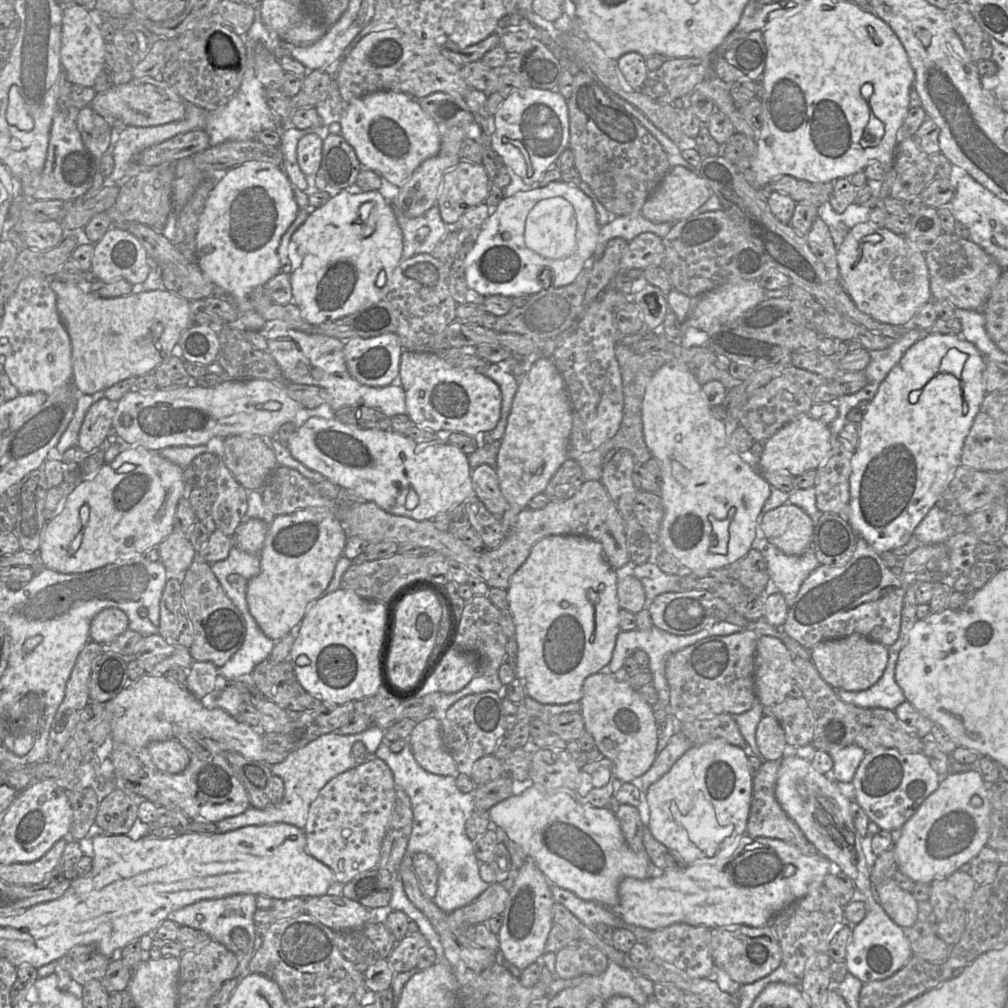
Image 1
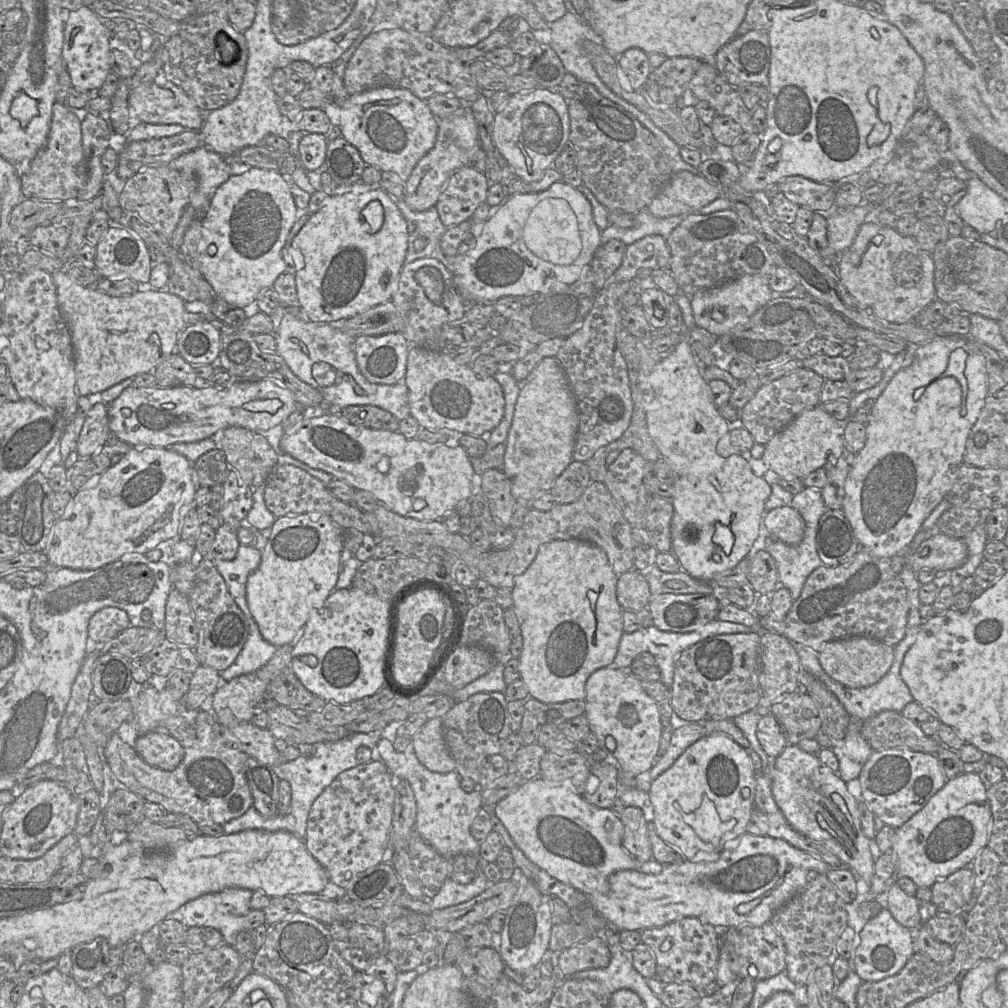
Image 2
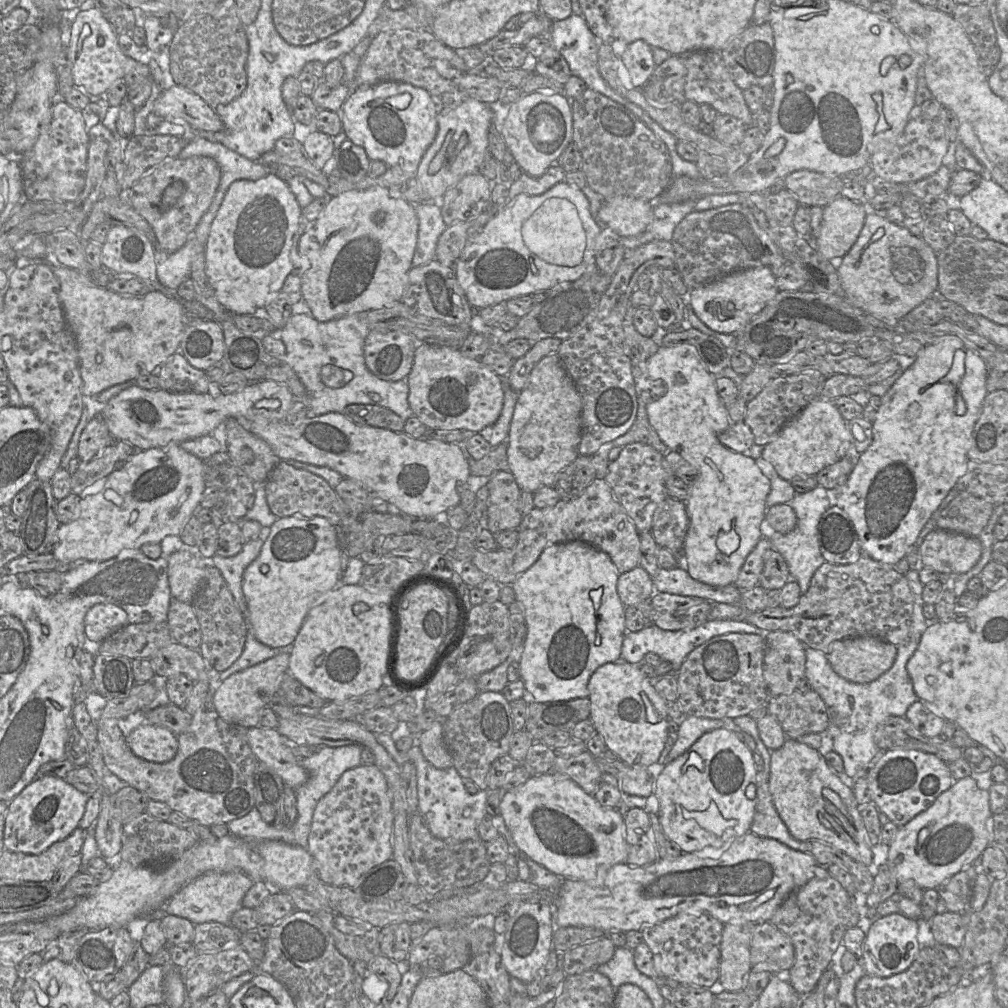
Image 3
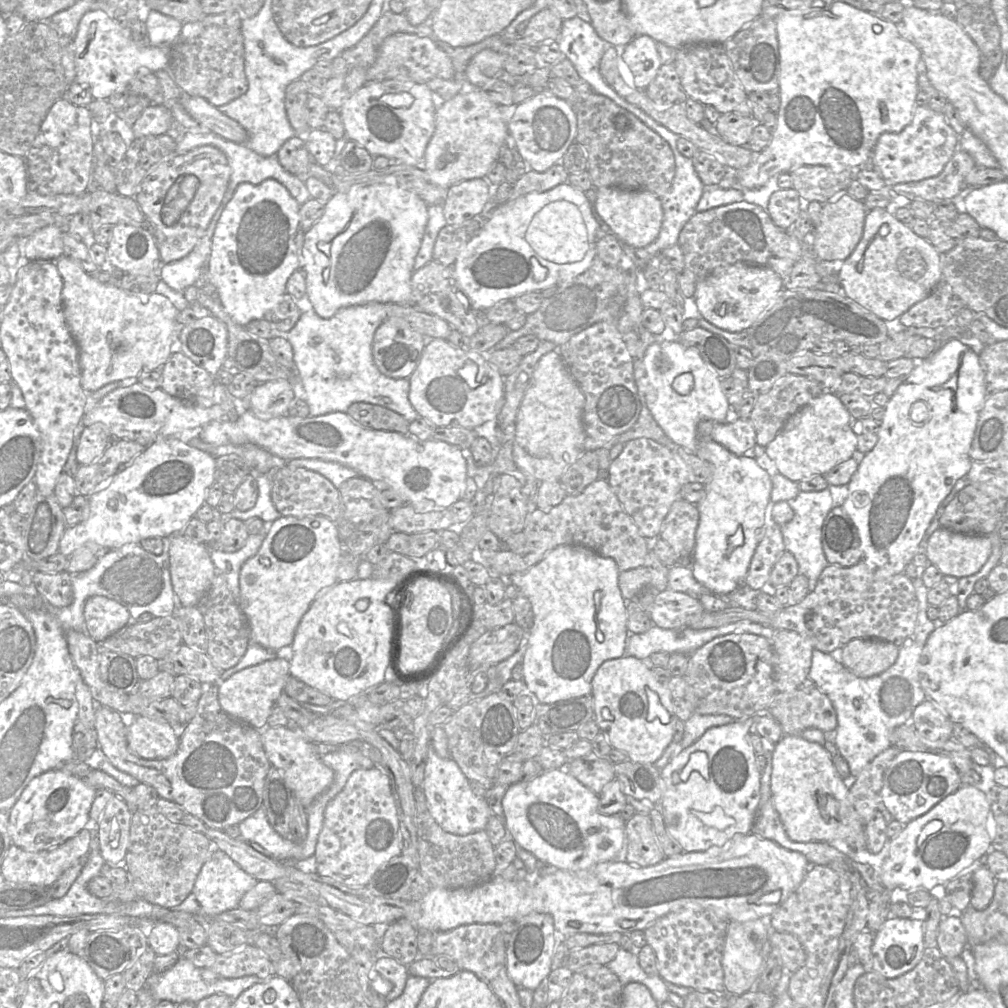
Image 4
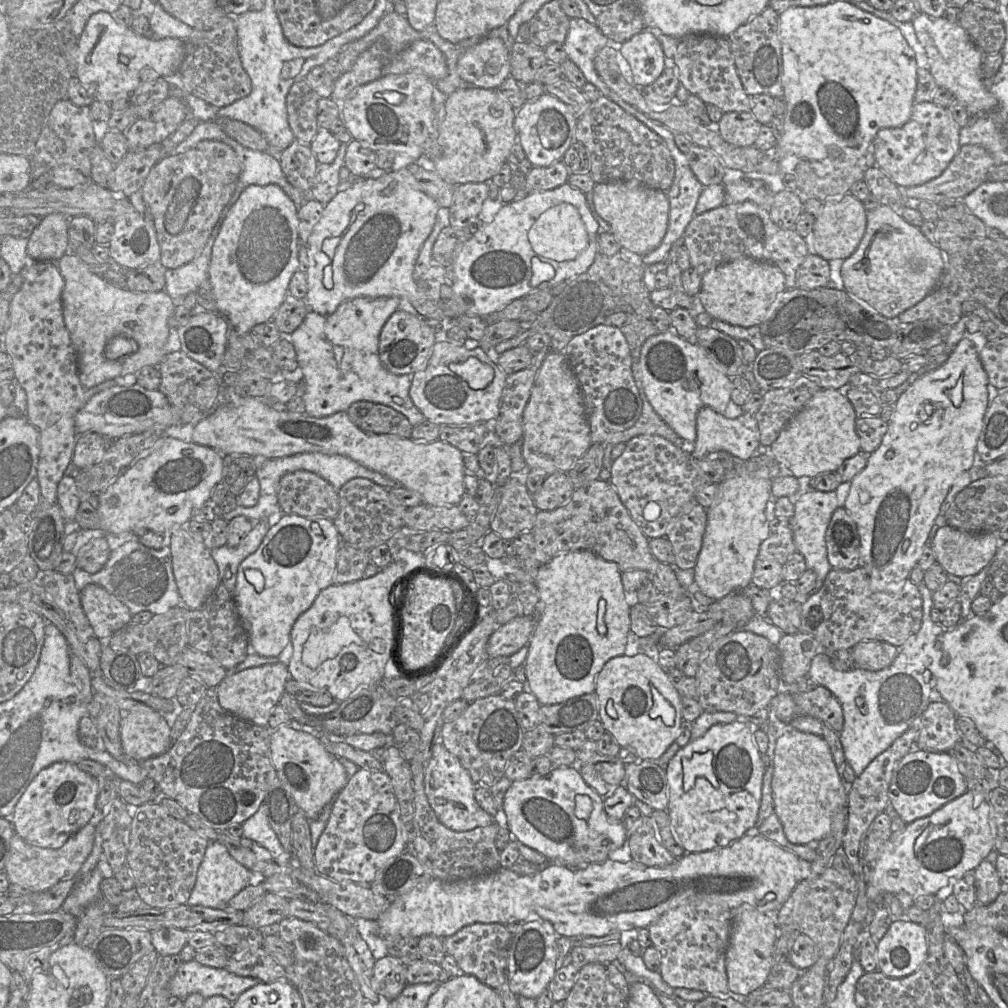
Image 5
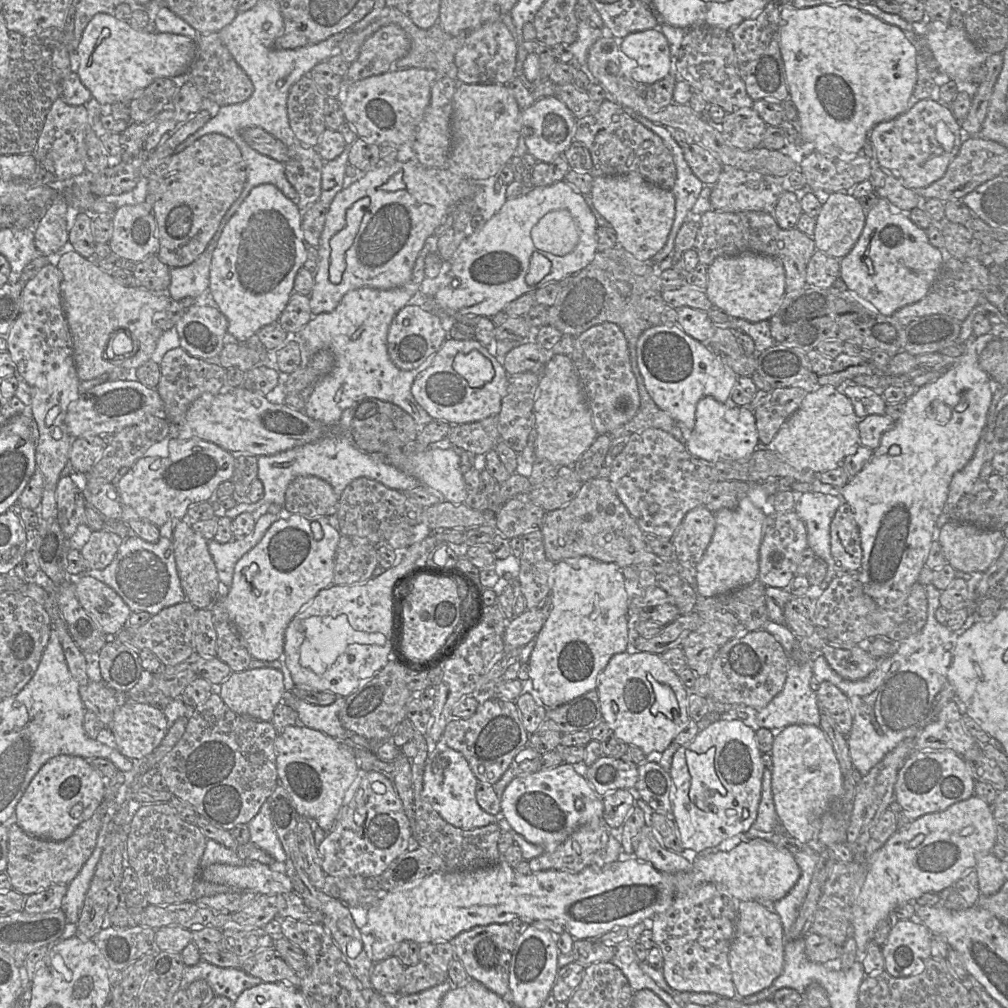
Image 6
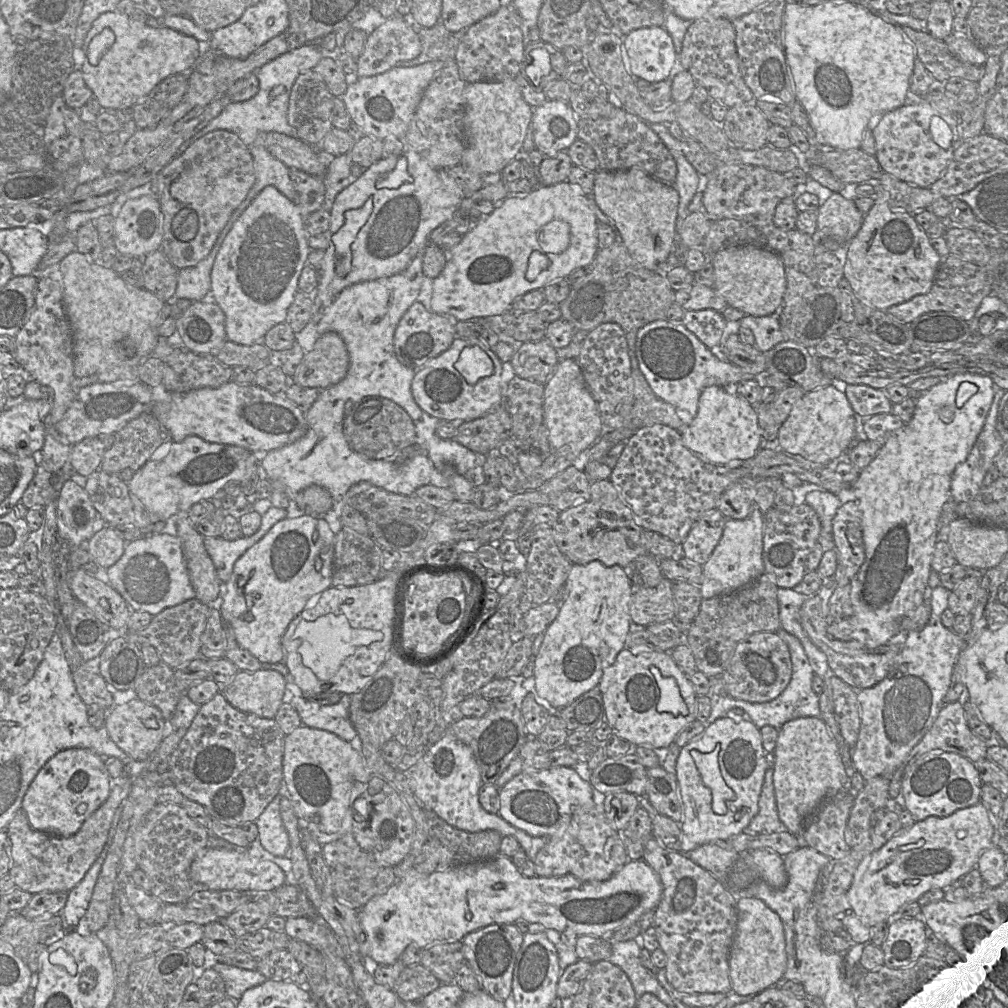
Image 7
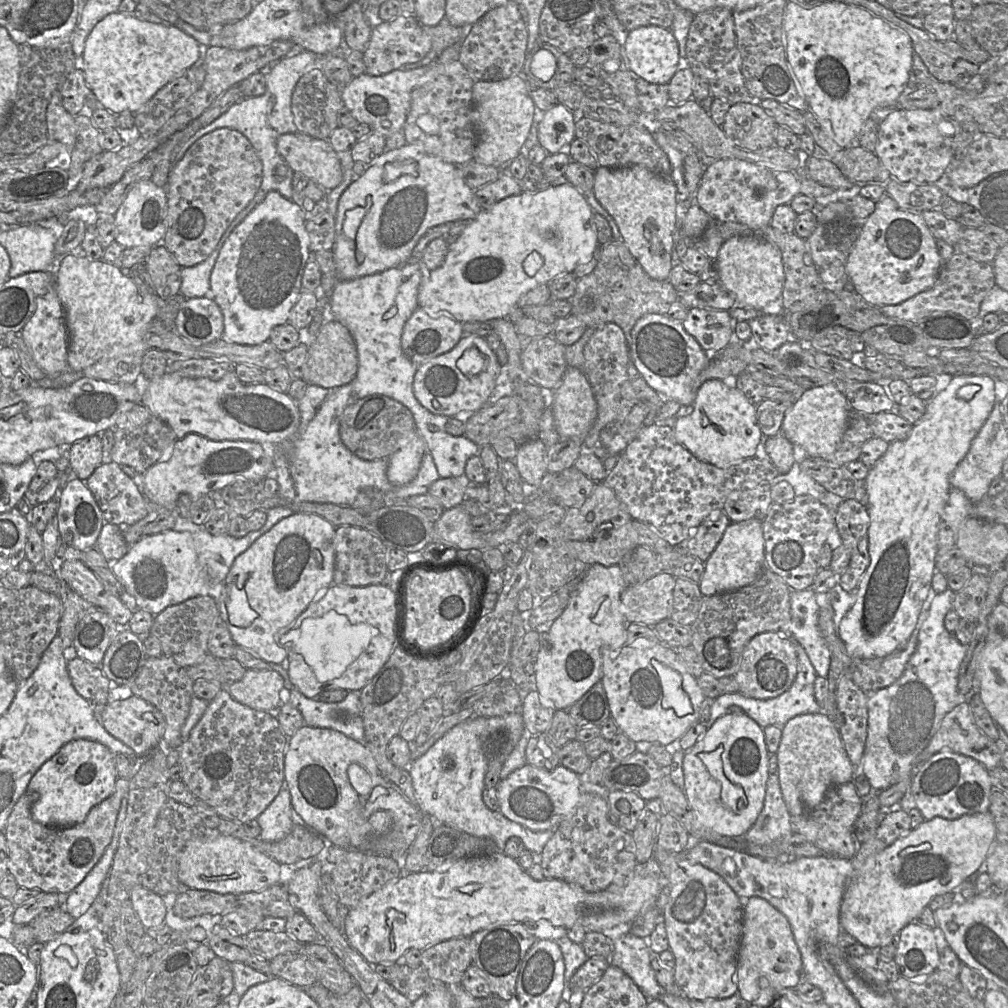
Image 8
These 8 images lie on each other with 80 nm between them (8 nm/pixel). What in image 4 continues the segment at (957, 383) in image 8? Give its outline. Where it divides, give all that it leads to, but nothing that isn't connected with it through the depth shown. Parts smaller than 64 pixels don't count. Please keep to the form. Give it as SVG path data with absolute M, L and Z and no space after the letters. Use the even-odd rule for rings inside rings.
M950 339L930 357L915 361L913 370L889 397L880 422L878 441L871 451L864 454L857 471L848 483L848 496L841 505L858 530L862 560L870 567L875 579L886 580L903 574L905 566L912 562L921 546L925 532L940 504L956 482L967 477L972 464L969 452L987 395L985 372L979 355L959 340ZM956 372L958 384L954 393L953 390L944 388L943 384Z

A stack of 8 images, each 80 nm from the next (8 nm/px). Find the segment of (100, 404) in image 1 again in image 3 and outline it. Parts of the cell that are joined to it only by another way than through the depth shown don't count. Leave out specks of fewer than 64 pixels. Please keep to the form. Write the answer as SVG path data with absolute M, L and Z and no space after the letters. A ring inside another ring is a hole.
M101 415L92 418L81 432L77 450L78 458L82 462L92 460L110 445L111 436Z

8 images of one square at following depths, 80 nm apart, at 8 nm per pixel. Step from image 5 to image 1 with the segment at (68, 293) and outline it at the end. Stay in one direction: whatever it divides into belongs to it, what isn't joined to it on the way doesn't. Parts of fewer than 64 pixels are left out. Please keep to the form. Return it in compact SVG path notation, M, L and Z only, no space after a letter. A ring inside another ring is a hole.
M51 279L51 289L56 295L57 310L71 341L73 367L72 383L79 394L93 395L94 393L104 391L127 378L139 377L149 373L153 374L155 368L172 355L182 357L180 352L178 352L178 340L181 337L181 334L192 325L191 302L189 300L166 289L142 291L116 298L100 298L90 293L89 289L79 288L76 285L68 284L55 279Z

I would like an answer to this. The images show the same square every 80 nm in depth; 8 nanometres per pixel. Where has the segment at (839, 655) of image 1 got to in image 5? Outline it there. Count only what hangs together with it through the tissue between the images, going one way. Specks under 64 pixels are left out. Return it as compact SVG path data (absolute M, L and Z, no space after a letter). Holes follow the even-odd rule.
M861 641L850 649L853 667L869 671L882 670L895 660L898 649L885 641Z

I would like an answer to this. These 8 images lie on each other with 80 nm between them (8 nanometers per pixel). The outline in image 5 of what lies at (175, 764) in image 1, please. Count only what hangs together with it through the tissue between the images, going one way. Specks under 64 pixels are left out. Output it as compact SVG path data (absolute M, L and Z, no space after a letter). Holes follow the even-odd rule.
M146 706L122 711L120 738L124 754L140 762L165 753L173 743L171 719Z

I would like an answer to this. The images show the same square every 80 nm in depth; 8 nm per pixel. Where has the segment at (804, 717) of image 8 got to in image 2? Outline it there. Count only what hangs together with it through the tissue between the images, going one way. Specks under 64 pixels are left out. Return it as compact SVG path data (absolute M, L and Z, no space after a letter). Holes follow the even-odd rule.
M788 744L782 753L773 759L771 766L772 795L790 825L803 836L813 840L836 855L845 867L856 877L864 879L870 886L873 876L874 861L869 847L869 839L862 831L858 801L851 795L847 783L824 765L817 754L807 753L797 744Z

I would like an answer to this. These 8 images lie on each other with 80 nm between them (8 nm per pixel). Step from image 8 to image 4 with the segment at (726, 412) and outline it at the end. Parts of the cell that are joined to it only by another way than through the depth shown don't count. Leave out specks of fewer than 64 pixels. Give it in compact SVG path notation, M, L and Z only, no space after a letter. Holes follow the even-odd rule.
M749 419L723 423L703 420L698 424L697 432L701 439L709 438L738 456L756 445L756 432Z

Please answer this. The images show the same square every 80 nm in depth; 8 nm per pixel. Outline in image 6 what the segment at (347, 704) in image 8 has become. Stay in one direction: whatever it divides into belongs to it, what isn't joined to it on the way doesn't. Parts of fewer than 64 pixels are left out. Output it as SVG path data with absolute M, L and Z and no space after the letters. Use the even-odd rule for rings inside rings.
M338 696L332 704L319 706L296 698L294 709L303 726L318 730L339 741L344 741L350 733L342 726L339 719L339 713L345 705L345 700L345 697Z

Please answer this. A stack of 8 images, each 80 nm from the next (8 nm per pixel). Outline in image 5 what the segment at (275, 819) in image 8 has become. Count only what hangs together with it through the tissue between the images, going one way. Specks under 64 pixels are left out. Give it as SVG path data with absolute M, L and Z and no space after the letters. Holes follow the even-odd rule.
M264 802L254 815L242 823L242 828L243 836L266 848L278 864L289 865L294 858L292 853L282 847L276 833L271 828L268 821L268 808Z

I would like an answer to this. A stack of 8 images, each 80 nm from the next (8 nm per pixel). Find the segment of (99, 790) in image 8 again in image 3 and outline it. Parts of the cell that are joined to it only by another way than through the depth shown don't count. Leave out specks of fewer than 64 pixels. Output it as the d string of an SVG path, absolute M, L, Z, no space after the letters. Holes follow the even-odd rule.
M35 778L9 803L4 827L5 849L39 855L56 842L64 840L79 827L89 796L62 778Z

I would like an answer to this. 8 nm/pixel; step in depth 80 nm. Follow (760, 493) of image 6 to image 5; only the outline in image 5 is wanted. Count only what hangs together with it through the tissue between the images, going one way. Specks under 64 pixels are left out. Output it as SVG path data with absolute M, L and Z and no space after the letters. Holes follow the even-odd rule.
M728 476L719 483L718 493L707 509L707 524L701 550L693 569L699 591L711 600L719 600L733 592L740 592L751 584L754 564L761 543L768 536L766 504L771 498L771 480L751 476Z

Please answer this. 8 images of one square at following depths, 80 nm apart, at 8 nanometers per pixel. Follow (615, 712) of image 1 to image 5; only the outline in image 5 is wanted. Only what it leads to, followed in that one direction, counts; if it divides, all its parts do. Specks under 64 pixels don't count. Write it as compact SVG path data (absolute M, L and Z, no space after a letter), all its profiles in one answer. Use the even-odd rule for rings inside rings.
M639 653L635 656L617 656L607 661L596 677L595 694L598 699L599 720L617 741L620 747L631 750L639 760L657 760L680 734L682 717L682 696L672 684L666 670L653 655ZM613 703L617 718L611 718L606 712L606 704Z

